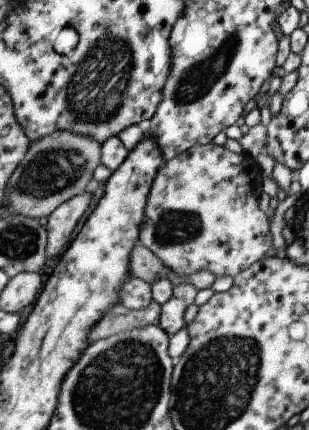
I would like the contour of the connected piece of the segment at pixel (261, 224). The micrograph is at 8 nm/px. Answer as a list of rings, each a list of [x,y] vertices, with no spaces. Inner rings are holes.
[[[213,143],[191,146],[186,152],[164,162],[157,171],[144,207],[143,222],[139,226],[138,243],[150,250],[152,254],[155,254],[164,263],[164,266],[167,266],[176,274],[187,275],[188,273],[199,270],[209,270],[215,277],[235,277],[239,272],[248,268],[253,262],[259,261],[264,252],[271,247],[271,236],[270,230],[268,229],[269,219],[267,219],[266,215],[264,215],[257,205],[259,194],[263,192],[262,180],[260,169],[254,162],[253,157],[250,157],[244,152],[236,154],[230,152],[224,146]]]

